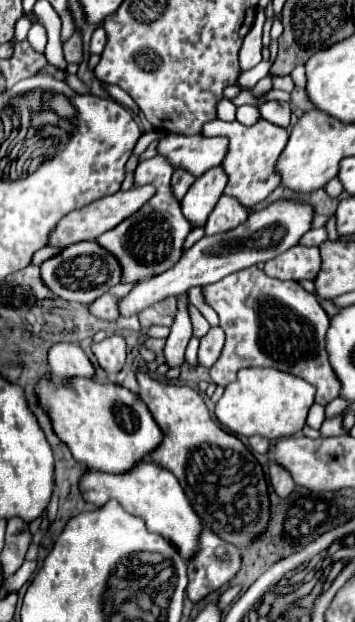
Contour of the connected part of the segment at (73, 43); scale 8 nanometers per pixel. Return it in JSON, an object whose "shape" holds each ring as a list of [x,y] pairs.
{"shape":[[[74,32],[66,42],[64,42],[64,56],[66,62],[70,64],[80,64],[82,56],[84,56],[84,44],[82,44],[82,36],[78,32]]]}

